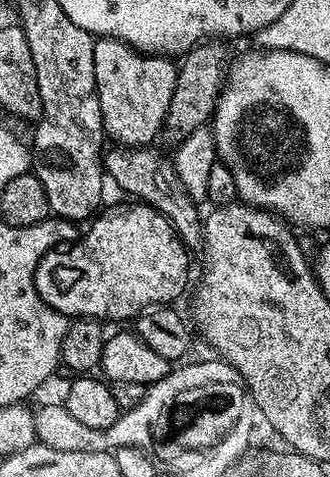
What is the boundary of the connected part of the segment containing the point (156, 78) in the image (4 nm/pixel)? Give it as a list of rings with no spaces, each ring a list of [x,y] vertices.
[[[98,38],[93,44],[95,57],[95,85],[99,97],[99,109],[103,117],[106,136],[114,144],[130,149],[145,149],[156,135],[160,136],[165,124],[167,105],[171,103],[171,93],[175,93],[178,64],[172,58],[160,55],[143,55],[133,47],[118,39]]]

